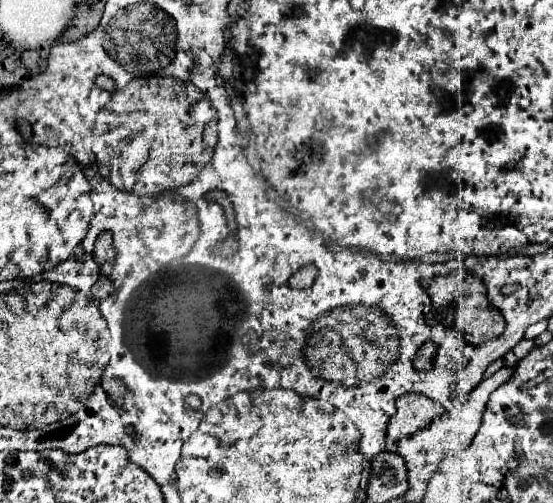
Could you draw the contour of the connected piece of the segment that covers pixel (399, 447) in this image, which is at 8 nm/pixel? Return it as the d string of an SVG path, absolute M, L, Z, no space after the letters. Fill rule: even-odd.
M385 427L385 449L381 449L381 447L377 447L377 451L375 453L375 455L371 455L371 457L375 457L378 453L385 453L385 451L387 451L387 453L397 453L399 455L401 455L401 459L403 459L403 461L405 461L405 471L407 471L407 467L406 467L406 460L405 457L403 457L403 453L405 453L405 441L407 441L407 439L413 439L413 437L415 437L415 435L411 435L411 437L403 437L403 439L399 439L399 441L393 441L393 439L389 439L389 437L387 437L387 427Z

